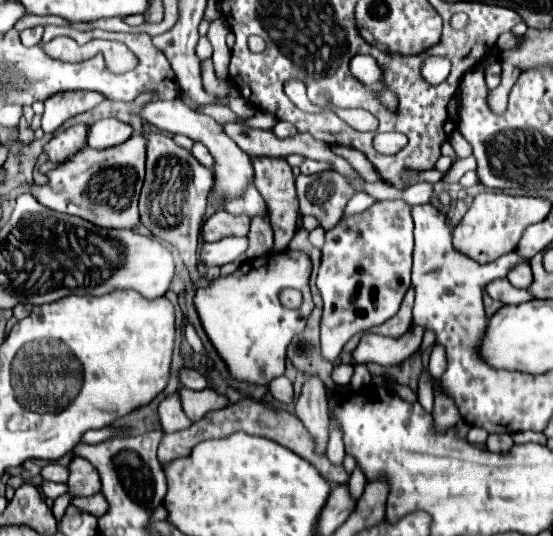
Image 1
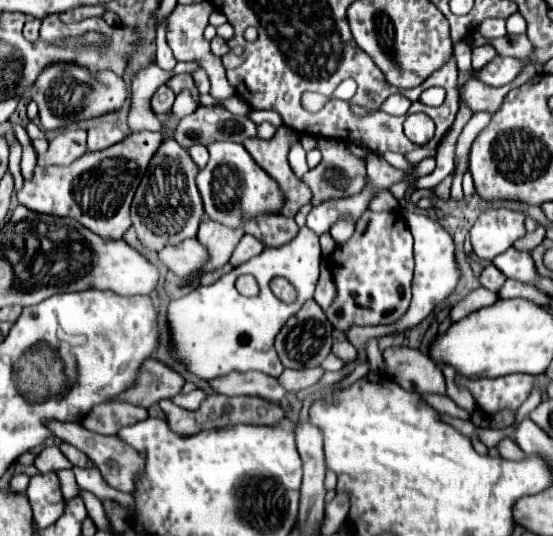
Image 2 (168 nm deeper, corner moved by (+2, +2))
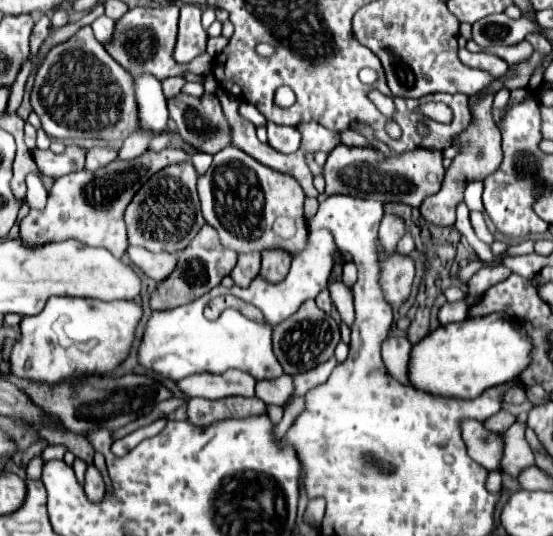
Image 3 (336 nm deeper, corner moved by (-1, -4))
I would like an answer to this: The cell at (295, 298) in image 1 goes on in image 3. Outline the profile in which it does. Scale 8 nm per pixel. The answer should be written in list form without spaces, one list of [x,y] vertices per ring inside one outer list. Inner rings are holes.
[[[274,248],[274,250],[264,250],[262,252],[262,270],[260,274],[268,280],[268,282],[282,282],[288,274],[292,256],[288,256],[286,250]]]

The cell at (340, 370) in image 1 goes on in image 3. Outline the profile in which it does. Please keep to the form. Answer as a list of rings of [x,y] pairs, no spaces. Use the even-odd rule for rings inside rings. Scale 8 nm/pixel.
[[[288,374],[274,380],[260,380],[256,386],[256,396],[266,404],[284,406],[294,396],[294,380]]]

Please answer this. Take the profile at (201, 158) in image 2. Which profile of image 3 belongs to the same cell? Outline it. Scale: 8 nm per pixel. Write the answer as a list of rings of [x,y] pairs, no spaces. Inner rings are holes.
[[[198,152],[198,154],[192,156],[192,164],[194,164],[194,168],[196,168],[198,174],[204,174],[210,168],[210,164],[212,164],[212,156]]]

